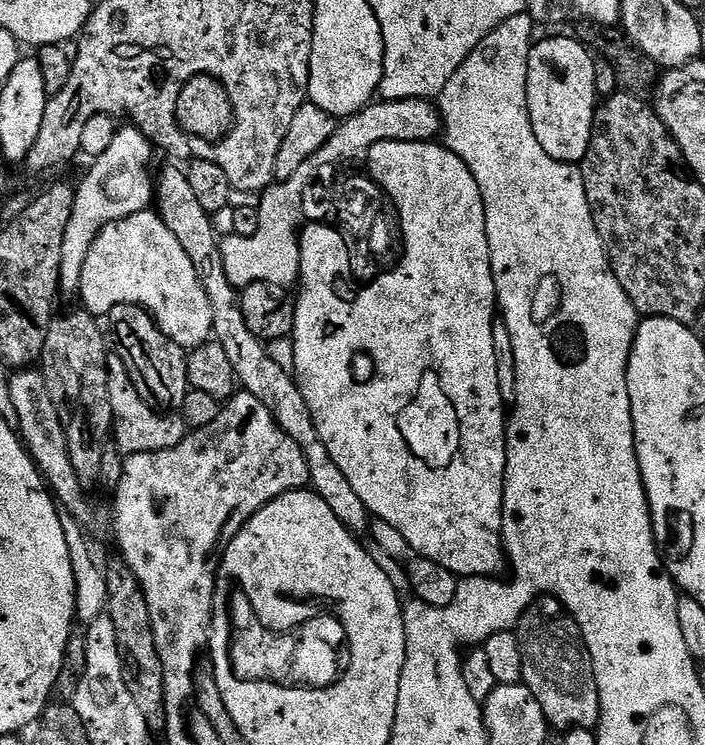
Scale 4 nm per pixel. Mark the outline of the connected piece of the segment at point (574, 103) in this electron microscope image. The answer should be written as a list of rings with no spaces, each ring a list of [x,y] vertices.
[[[552,34],[549,40],[537,39],[532,46],[528,59],[528,113],[534,126],[534,134],[538,142],[542,142],[542,150],[550,154],[550,158],[560,160],[564,164],[579,165],[590,146],[592,124],[596,120],[598,97],[595,92],[594,56],[588,53],[576,40],[564,34]]]

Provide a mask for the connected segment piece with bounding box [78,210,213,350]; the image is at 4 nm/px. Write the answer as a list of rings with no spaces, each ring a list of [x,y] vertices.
[[[159,211],[139,212],[130,218],[122,218],[113,224],[107,224],[102,234],[90,246],[86,282],[81,284],[79,299],[84,299],[83,307],[91,316],[107,317],[118,306],[136,304],[152,313],[157,326],[173,340],[179,348],[193,350],[213,339],[212,315],[210,314],[210,298],[206,298],[206,290],[202,290],[202,282],[194,270],[194,262],[182,250],[178,238],[174,238],[170,226],[162,222]]]

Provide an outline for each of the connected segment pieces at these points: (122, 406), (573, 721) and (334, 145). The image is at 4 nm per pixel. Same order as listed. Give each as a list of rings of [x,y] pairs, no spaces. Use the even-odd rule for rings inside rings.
[[[113,359],[108,365],[108,389],[110,390],[110,406],[112,407],[112,426],[114,429],[114,444],[125,457],[143,452],[161,452],[178,446],[188,435],[190,429],[179,414],[161,414],[149,406],[134,390],[130,382],[130,374],[122,362]]]
[[[555,596],[533,600],[516,625],[516,641],[522,654],[522,683],[540,700],[553,729],[595,729],[600,723],[600,695],[592,659],[580,630]]]
[[[385,100],[373,102],[361,112],[341,119],[332,137],[308,159],[307,167],[316,168],[319,164],[334,166],[345,162],[353,154],[368,153],[378,142],[397,140],[398,142],[432,142],[441,135],[442,121],[439,107],[430,100]]]

